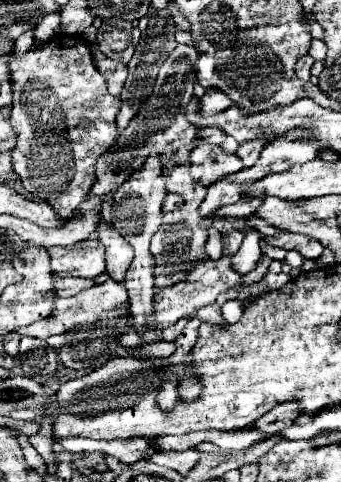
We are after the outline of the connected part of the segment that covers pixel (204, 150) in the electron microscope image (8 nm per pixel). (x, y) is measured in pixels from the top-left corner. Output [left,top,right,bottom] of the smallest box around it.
[190,142,244,186]

